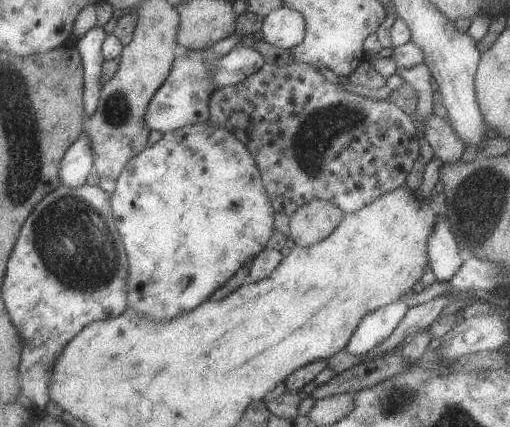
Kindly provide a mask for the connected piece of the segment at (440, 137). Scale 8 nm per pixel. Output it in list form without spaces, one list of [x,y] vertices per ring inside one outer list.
[[[435,114],[427,118],[424,127],[425,139],[429,142],[435,157],[442,163],[459,162],[467,147],[461,143],[460,137],[450,126],[448,121],[443,120]]]

